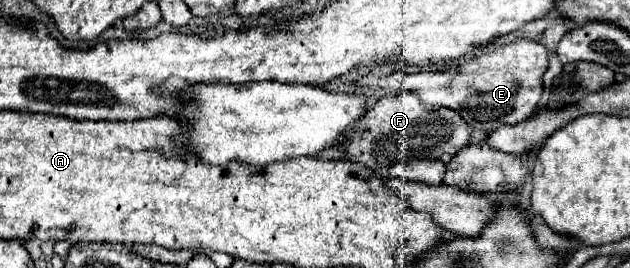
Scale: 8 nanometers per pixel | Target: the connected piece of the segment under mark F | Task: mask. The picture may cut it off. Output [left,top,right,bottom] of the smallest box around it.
[344,92,472,174]

